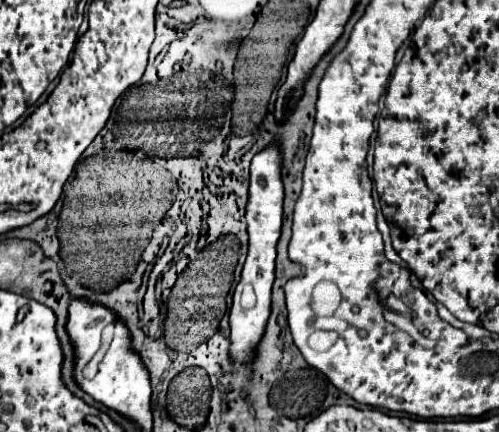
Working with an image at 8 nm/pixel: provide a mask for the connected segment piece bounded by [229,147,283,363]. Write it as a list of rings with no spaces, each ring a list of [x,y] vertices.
[[[267,147],[261,153],[257,153],[251,161],[251,187],[245,215],[249,225],[249,253],[241,273],[241,281],[235,287],[233,307],[229,313],[231,359],[235,363],[245,363],[253,357],[257,341],[261,339],[271,313],[271,285],[275,279],[275,245],[281,235],[281,213],[283,213],[281,151],[277,147]]]

